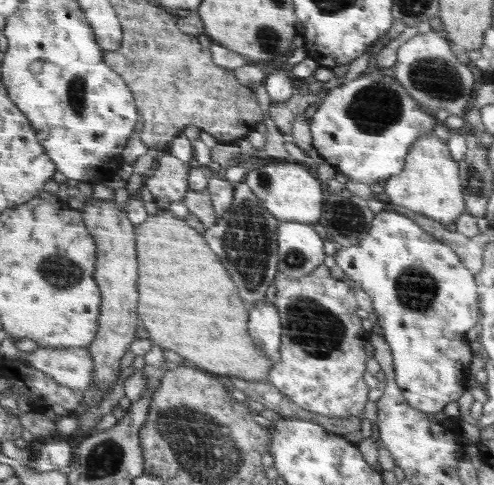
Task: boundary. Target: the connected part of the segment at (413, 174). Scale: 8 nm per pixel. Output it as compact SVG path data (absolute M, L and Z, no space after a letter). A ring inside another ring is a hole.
M434 133L425 134L407 151L404 168L386 180L383 190L390 198L391 207L402 206L420 212L440 224L450 224L466 212L466 200L460 182L460 163L449 152L449 144Z

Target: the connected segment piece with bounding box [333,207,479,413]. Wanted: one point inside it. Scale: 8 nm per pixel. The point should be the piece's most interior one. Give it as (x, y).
(425, 299)

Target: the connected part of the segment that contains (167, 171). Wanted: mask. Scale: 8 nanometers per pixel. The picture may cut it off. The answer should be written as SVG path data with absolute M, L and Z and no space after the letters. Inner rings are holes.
M168 152L156 161L154 173L145 177L144 185L151 191L160 210L167 210L174 202L184 202L191 192L190 162Z

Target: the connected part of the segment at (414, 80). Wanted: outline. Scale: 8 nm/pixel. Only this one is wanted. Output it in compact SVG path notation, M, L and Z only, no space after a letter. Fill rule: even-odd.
M428 32L428 34L418 34L414 38L406 41L398 48L397 58L393 66L394 76L401 81L403 87L410 93L410 96L428 112L436 113L440 109L446 110L450 115L461 116L464 110L471 104L472 92L474 88L474 76L470 72L468 66L464 63L458 62L448 46L448 42L440 36L439 32Z

